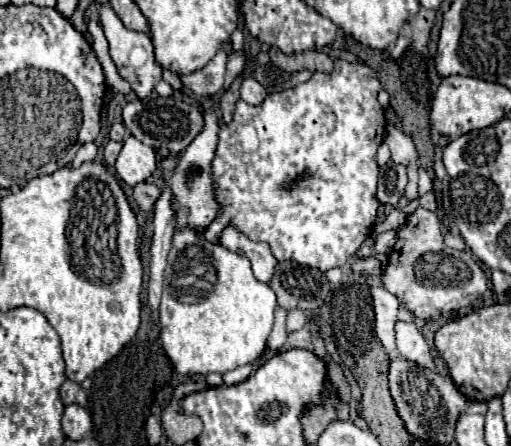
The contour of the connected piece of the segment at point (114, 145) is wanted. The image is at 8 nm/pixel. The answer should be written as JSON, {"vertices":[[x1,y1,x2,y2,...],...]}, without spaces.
{"vertices":[[110,140,110,142,106,144,106,148,104,148,104,158,106,158,106,164,108,164,110,170,114,170,114,162,116,162,116,158,118,158,120,148,122,148,122,142,114,142,114,140]]}

